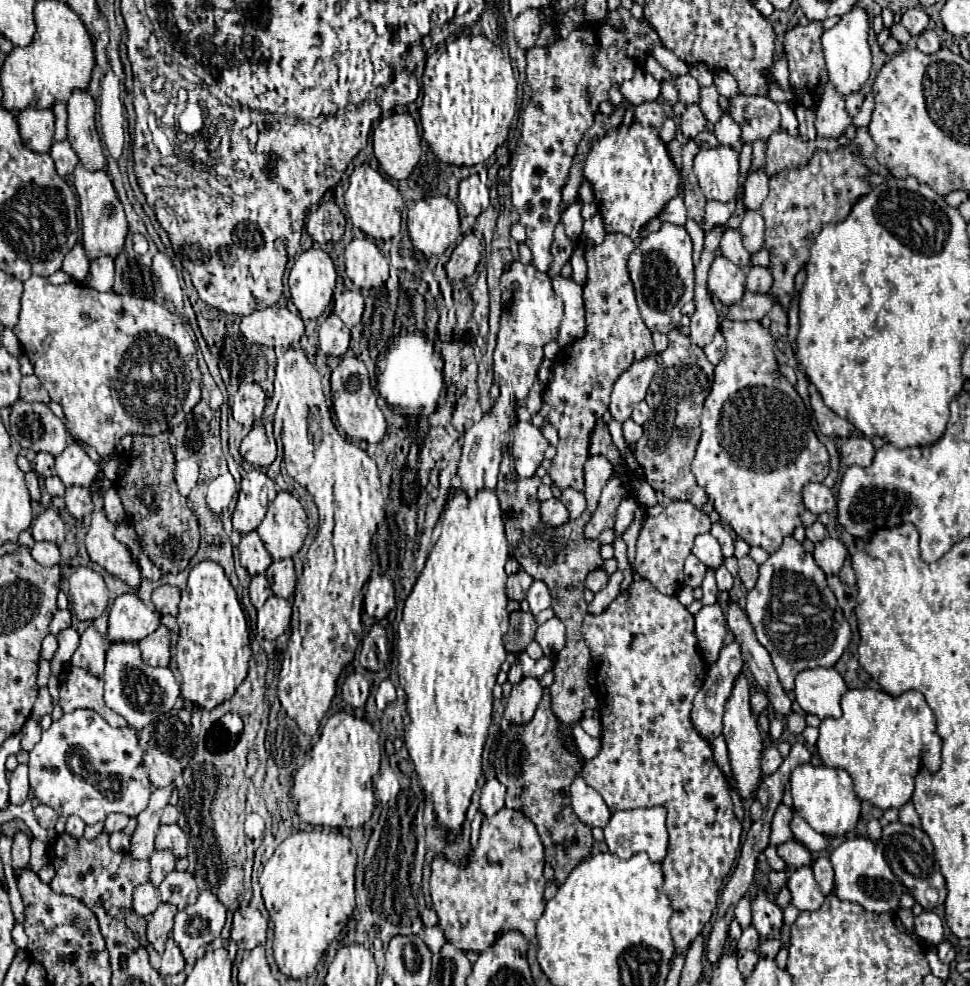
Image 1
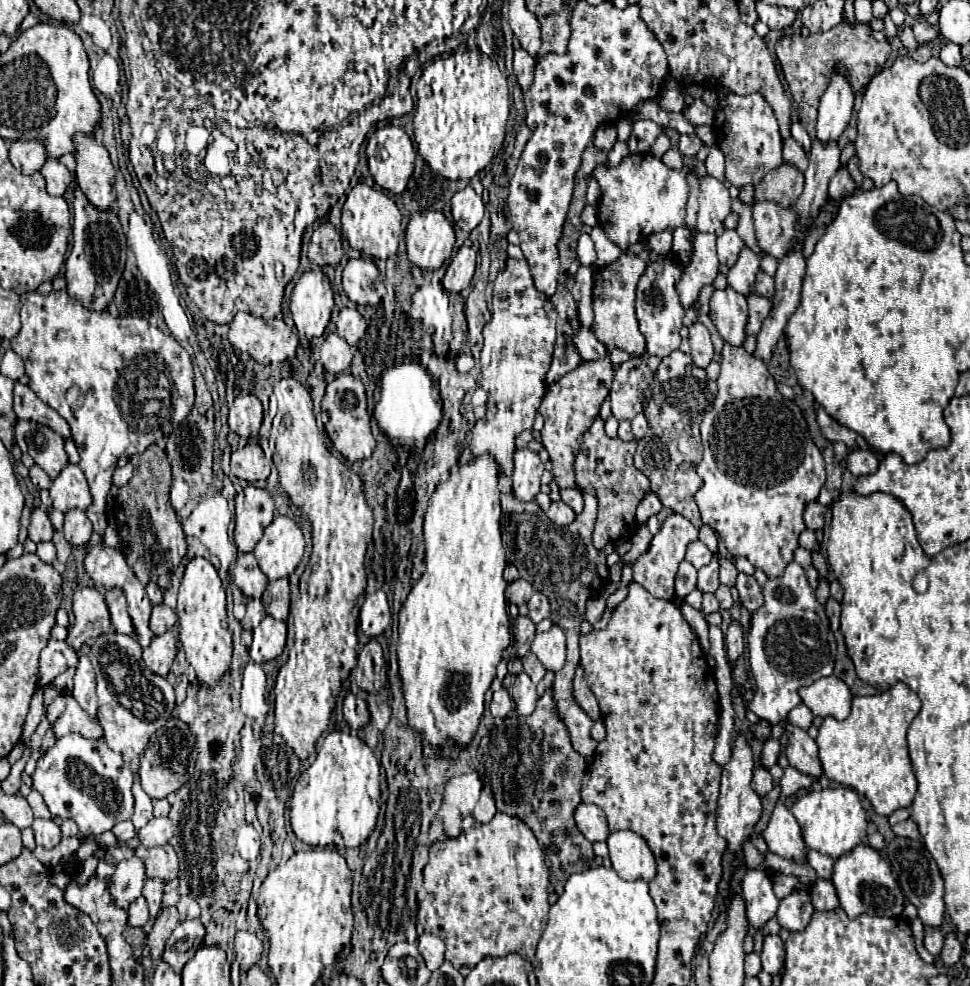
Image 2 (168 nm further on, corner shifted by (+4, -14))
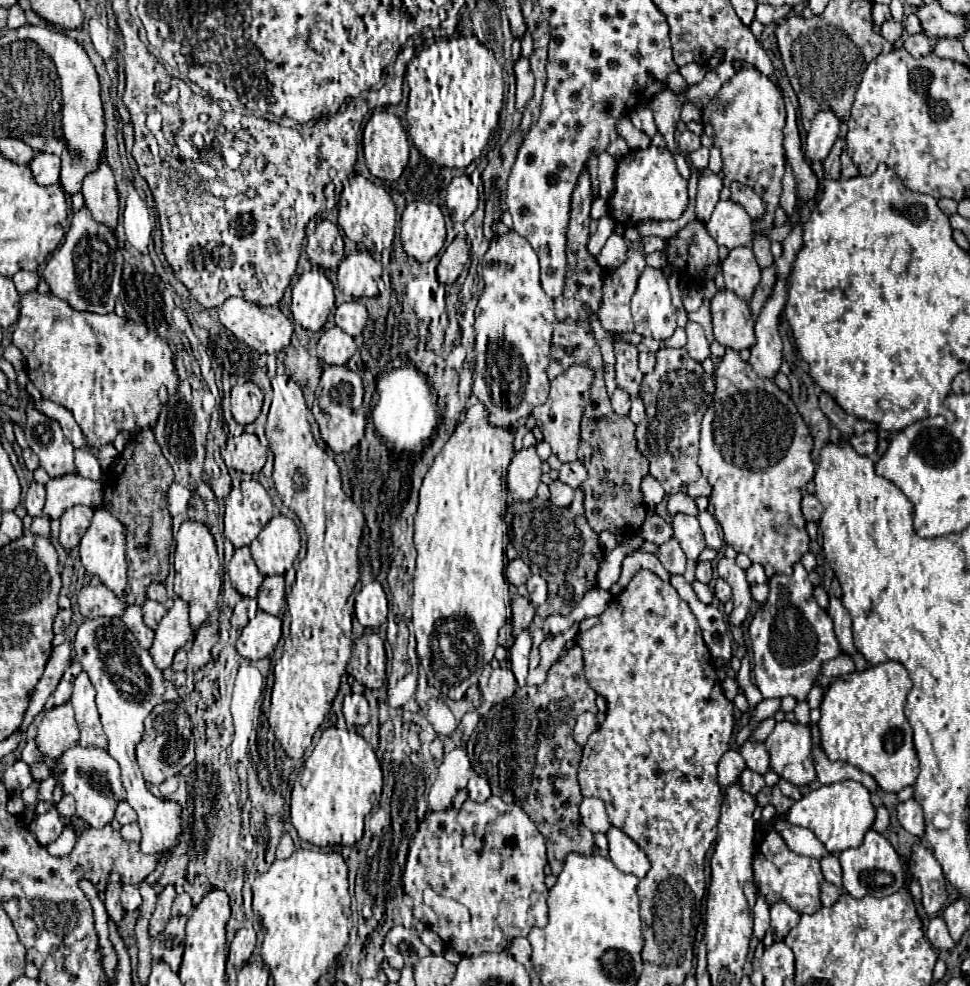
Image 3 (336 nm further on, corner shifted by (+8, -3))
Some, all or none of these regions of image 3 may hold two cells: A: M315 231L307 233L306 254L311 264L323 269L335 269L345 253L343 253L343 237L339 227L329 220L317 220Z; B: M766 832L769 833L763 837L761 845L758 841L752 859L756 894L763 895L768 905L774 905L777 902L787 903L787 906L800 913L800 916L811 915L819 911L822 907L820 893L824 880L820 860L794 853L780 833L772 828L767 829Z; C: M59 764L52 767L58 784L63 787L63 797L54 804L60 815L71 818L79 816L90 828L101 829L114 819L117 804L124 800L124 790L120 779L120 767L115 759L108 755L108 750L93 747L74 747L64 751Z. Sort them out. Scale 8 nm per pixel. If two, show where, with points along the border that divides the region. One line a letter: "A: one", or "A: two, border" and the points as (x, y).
A: one
B: one
C: two, border (64, 794), (69, 792), (73, 796), (76, 814)

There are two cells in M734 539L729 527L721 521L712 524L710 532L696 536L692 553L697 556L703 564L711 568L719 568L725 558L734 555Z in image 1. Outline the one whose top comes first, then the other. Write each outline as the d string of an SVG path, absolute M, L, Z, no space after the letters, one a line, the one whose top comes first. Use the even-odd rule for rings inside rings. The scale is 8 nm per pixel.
M721 521L712 524L710 534L718 540L719 545L721 546L721 555L723 558L731 558L734 555L734 539L732 531L729 527L721 523Z
M710 532L696 536L692 553L707 567L719 568L724 562L724 558L721 555L721 546Z

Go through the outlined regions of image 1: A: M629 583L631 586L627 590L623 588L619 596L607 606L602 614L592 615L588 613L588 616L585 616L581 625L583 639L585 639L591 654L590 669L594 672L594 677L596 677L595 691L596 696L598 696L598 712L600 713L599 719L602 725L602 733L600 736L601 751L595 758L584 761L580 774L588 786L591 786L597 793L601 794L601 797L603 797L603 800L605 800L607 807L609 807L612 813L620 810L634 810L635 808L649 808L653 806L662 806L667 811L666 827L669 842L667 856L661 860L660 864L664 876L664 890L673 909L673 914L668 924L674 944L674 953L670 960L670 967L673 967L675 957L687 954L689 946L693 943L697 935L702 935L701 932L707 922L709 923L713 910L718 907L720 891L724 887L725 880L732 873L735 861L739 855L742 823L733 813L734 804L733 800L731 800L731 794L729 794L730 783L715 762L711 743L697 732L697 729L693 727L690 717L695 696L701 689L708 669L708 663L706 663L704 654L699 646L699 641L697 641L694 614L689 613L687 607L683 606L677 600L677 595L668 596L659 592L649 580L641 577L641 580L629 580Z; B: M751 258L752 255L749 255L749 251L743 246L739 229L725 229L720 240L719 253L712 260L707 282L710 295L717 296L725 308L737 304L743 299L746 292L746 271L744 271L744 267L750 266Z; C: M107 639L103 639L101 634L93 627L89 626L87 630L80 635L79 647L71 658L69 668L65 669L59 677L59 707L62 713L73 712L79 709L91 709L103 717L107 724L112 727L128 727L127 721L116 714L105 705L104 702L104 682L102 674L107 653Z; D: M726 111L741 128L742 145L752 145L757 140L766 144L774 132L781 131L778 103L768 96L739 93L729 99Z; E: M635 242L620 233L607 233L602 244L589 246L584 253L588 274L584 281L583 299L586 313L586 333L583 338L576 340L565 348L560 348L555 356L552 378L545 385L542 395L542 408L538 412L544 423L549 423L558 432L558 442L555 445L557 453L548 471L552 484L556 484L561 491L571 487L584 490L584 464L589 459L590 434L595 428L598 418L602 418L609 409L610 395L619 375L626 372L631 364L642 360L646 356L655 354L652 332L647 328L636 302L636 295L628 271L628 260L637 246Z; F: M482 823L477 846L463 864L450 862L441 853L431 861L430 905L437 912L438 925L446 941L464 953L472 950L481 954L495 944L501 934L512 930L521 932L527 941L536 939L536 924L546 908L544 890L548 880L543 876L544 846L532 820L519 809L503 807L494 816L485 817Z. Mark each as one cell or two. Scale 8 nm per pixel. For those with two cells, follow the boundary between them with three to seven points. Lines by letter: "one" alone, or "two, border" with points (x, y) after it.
A: one
B: two, border (718, 253), (731, 261), (743, 267)
C: two, border (70, 665), (73, 664), (76, 667), (81, 667), (100, 678)
D: one
E: one
F: one

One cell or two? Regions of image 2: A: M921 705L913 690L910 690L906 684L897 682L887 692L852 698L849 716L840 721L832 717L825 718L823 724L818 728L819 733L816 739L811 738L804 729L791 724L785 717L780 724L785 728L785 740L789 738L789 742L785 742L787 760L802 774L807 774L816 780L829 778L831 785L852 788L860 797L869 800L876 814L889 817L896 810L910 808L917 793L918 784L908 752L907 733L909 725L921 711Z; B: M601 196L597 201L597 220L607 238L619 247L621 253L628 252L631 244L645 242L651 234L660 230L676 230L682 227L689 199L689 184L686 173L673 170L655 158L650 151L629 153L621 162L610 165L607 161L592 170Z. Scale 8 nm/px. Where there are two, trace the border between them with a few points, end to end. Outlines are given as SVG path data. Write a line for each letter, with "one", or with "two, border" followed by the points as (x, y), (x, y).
A: two, border (815, 739), (818, 758), (823, 777)
B: one

